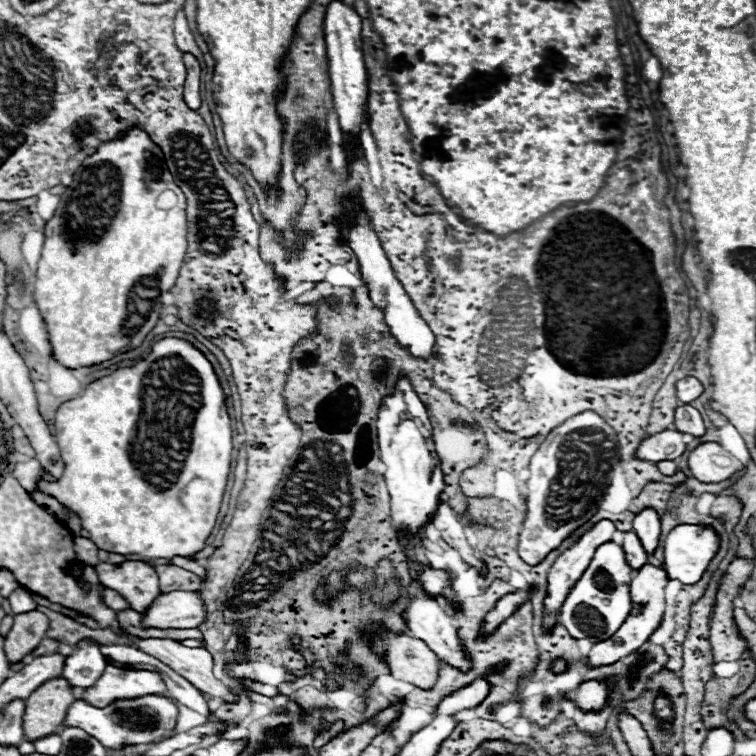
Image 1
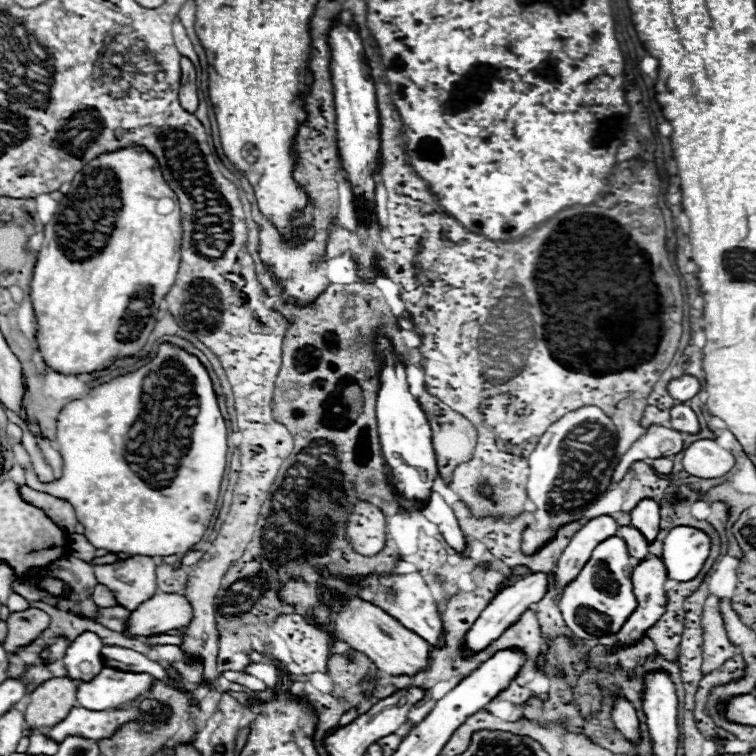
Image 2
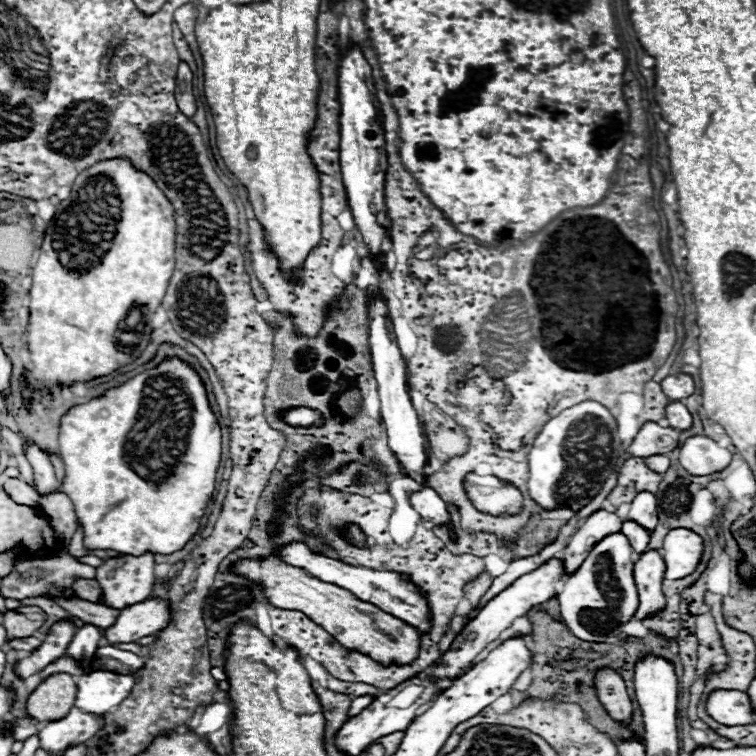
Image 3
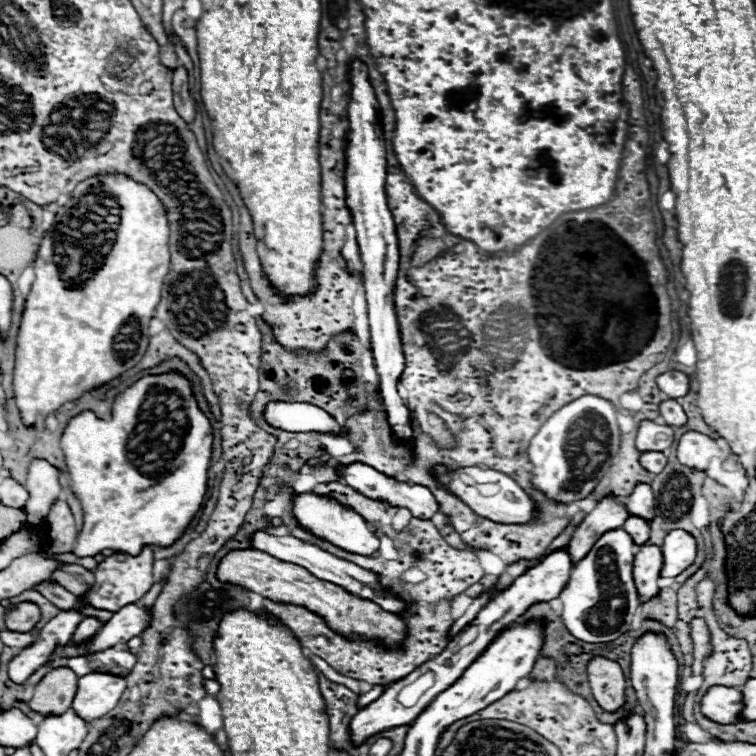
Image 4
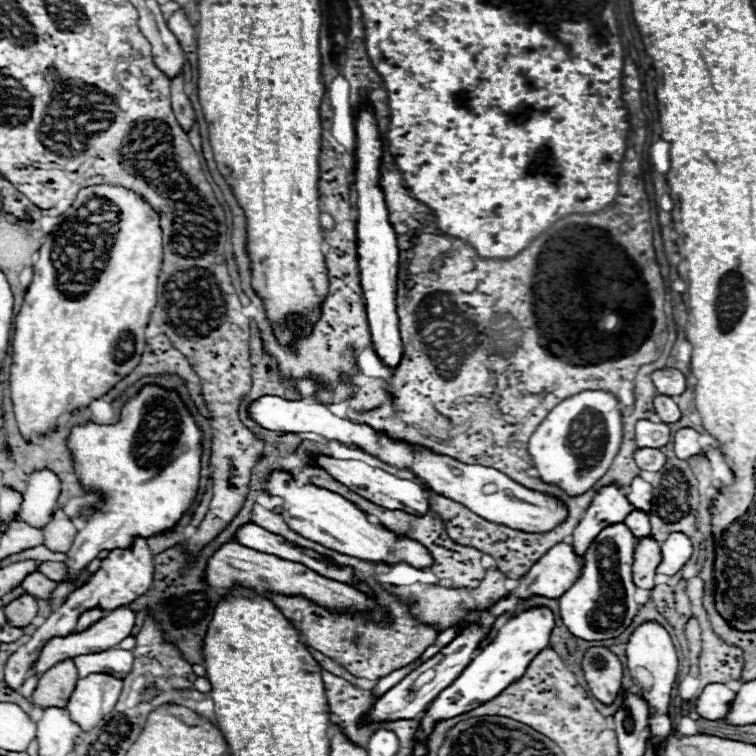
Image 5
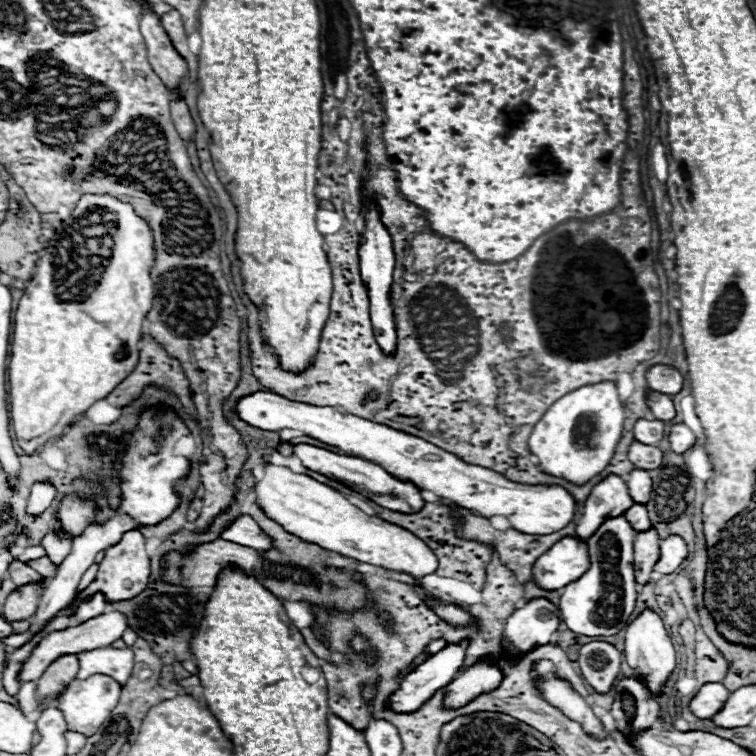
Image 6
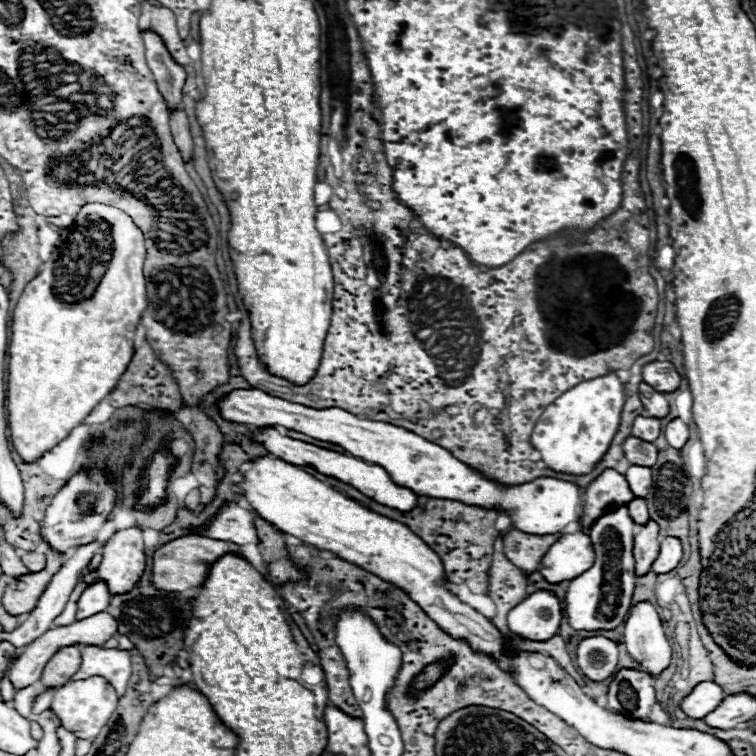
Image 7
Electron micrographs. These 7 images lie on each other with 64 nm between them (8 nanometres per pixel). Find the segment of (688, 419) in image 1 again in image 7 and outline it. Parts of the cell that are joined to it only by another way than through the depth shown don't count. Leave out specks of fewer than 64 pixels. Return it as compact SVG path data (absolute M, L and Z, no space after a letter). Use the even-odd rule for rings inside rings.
M644 382L640 384L640 400L650 416L664 418L670 414L670 404L668 404L666 396L662 392L656 392L652 386L648 386Z

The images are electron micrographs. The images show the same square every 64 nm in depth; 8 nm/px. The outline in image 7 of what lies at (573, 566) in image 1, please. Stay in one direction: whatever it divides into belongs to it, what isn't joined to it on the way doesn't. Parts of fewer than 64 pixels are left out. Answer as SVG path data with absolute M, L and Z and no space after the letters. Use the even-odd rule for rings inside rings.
M604 470L584 492L584 510L582 520L578 520L580 528L590 528L602 512L610 512L610 508L618 508L618 504L628 504L634 500L626 478L616 470Z

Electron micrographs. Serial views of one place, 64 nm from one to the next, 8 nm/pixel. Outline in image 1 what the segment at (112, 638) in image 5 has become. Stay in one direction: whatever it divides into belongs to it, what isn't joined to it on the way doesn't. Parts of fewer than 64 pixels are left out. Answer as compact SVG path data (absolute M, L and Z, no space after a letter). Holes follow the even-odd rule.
M168 592L156 598L156 602L150 606L150 610L144 616L146 626L154 628L198 628L206 620L206 604L202 602L200 592Z

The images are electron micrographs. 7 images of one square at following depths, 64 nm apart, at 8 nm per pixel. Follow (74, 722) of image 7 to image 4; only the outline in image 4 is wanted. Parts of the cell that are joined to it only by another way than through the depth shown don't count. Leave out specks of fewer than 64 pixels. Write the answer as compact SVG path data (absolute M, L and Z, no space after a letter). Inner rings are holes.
M90 672L78 678L78 690L72 708L86 722L92 722L96 718L102 718L112 708L116 708L124 690L126 678L104 672Z

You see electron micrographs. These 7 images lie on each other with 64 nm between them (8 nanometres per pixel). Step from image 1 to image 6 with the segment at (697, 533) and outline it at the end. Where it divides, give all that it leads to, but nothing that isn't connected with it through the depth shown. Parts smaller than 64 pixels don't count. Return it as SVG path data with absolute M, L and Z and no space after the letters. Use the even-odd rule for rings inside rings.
M668 536L660 542L660 560L654 572L672 574L688 558L688 546L682 536Z

